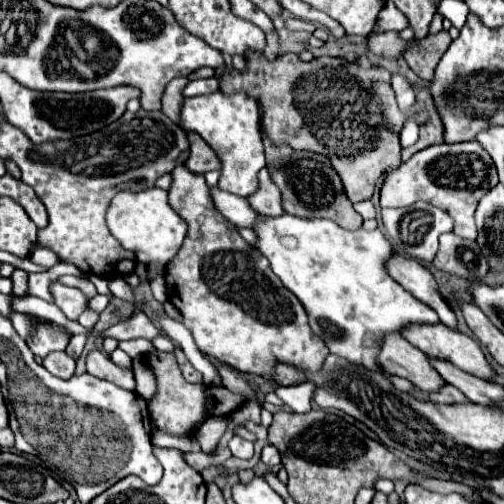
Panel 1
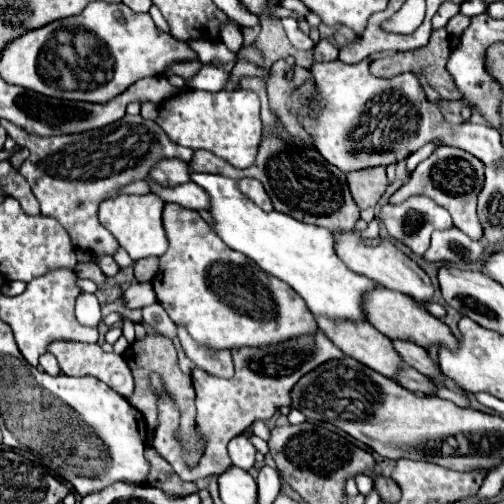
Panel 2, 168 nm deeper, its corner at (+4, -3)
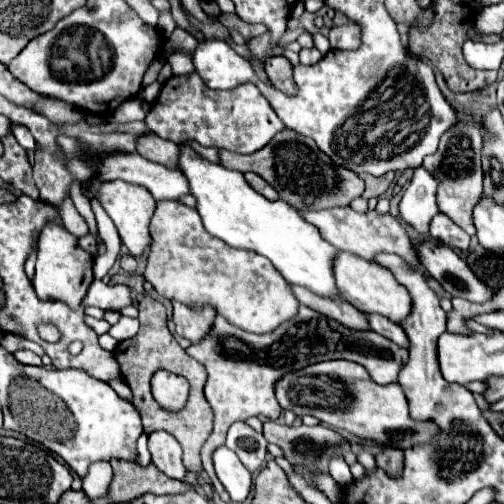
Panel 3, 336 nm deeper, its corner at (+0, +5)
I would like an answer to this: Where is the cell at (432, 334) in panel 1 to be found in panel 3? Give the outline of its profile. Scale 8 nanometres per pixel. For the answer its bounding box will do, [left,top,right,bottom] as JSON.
[334,252,412,324]

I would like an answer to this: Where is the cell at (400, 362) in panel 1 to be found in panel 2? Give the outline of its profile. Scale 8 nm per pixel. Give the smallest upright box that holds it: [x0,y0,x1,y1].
[314,316,402,378]

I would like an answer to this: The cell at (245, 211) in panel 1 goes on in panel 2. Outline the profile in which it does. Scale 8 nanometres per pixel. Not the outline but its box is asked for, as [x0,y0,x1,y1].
[146,178,208,210]

